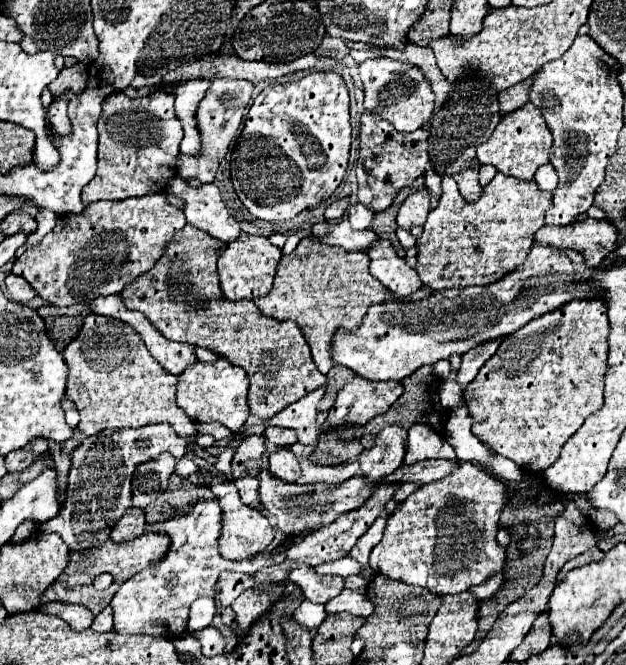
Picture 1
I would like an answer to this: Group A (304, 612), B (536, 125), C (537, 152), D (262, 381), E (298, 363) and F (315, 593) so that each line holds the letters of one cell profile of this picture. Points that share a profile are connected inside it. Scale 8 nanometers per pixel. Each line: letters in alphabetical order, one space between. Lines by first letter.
A
B C
D E
F

